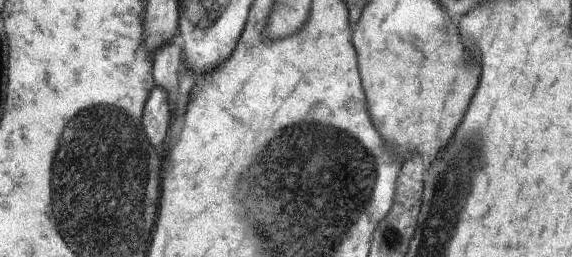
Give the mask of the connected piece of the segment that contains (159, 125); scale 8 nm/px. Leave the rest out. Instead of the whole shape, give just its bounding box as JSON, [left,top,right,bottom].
[142,86,171,145]

